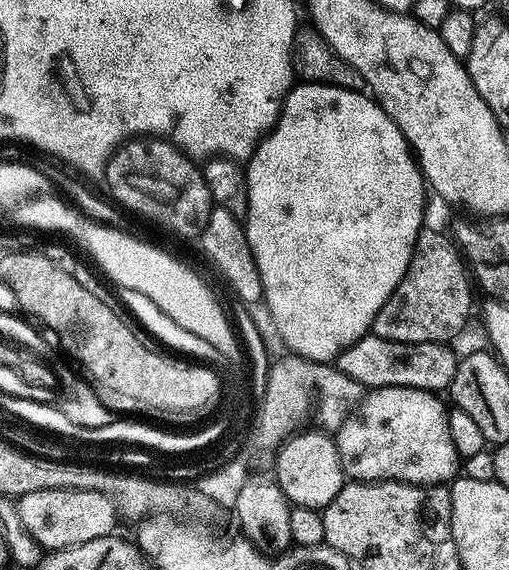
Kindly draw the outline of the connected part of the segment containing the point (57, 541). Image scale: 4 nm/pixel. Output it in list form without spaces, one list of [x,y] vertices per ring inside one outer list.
[[[45,490],[44,492],[28,492],[16,502],[20,512],[20,520],[24,520],[24,528],[34,537],[35,542],[42,547],[43,551],[63,550],[69,546],[88,544],[88,540],[103,538],[114,534],[114,525],[120,522],[118,507],[113,499],[104,492],[95,490]]]

